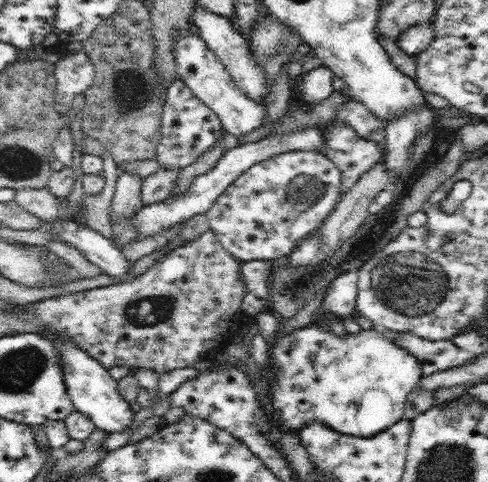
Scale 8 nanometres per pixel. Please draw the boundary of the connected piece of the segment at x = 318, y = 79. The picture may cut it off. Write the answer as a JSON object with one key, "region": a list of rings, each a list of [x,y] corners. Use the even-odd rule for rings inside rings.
{"region":[[[324,65],[313,68],[305,74],[298,88],[303,95],[303,100],[310,105],[326,100],[334,92],[334,75],[332,70]]]}

